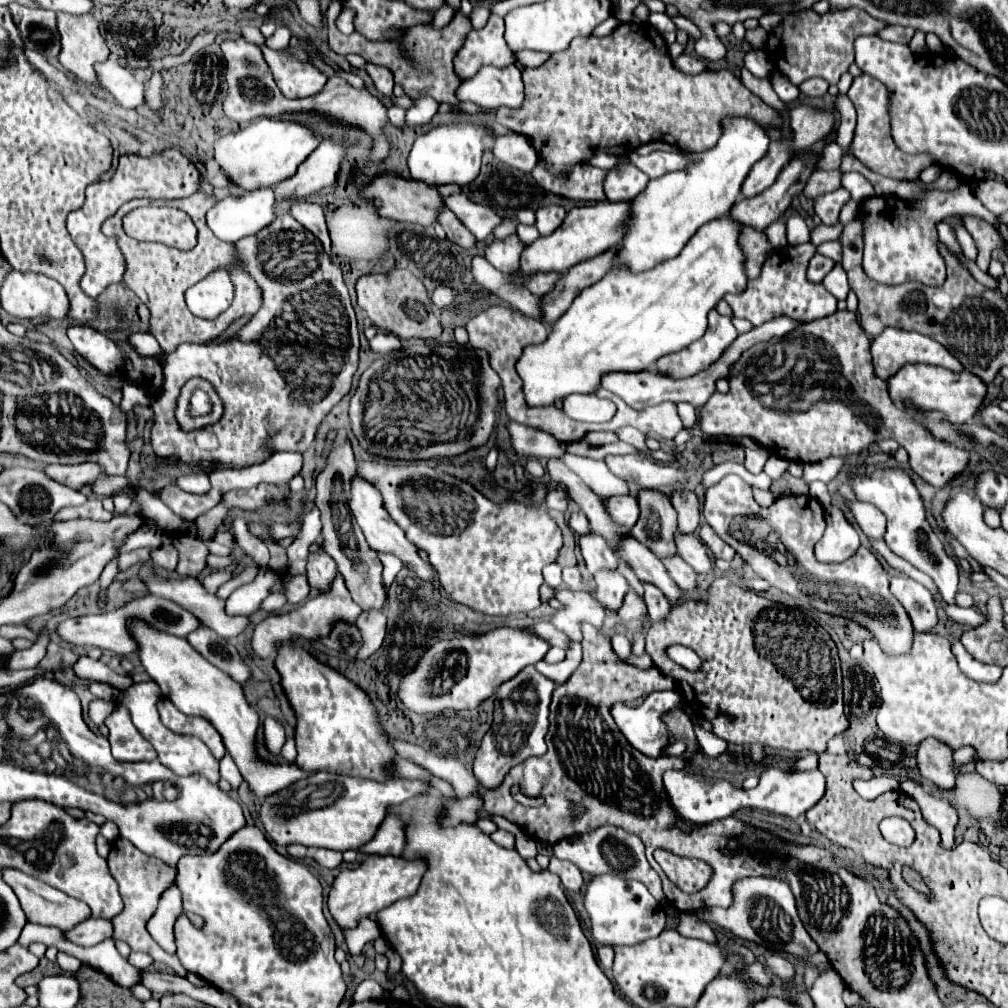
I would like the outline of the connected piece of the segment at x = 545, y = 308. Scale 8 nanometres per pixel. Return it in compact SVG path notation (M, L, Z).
M612 250L584 260L576 266L572 266L566 274L562 274L562 278L556 282L556 288L552 288L552 292L548 296L540 298L540 310L544 312L544 320L546 324L554 324L554 320L558 320L568 306L572 304L572 300L588 286L596 284L612 266Z

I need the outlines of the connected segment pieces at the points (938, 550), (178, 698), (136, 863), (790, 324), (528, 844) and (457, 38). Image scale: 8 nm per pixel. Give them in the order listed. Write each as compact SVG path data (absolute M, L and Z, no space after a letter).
M892 468L890 470L876 470L870 478L868 476L854 478L854 492L856 492L858 500L874 504L888 518L888 526L886 526L886 534L884 534L888 548L894 554L898 554L900 558L908 560L918 570L932 576L942 598L948 604L954 604L954 594L956 594L956 586L958 586L958 566L946 554L942 538L930 528L920 494L916 492L910 476L904 470L892 470Z
M130 620L128 630L138 644L138 658L148 672L148 676L160 686L166 698L174 702L174 706L188 716L202 716L214 724L214 728L222 734L226 750L232 754L236 766L242 776L248 780L250 790L264 800L266 796L286 788L288 784L310 776L300 770L296 764L270 764L256 758L254 752L254 736L260 724L260 716L246 702L242 694L242 686L234 682L226 672L210 664L200 652L196 652L186 638L170 636L168 632L156 632L156 628L148 628L144 620Z
M118 838L112 844L110 856L108 856L108 866L110 866L110 872L112 872L114 880L120 886L120 896L124 900L124 910L112 920L112 924L114 924L114 938L116 940L124 940L134 952L149 954L153 959L155 970L166 970L171 966L171 956L166 956L165 951L156 944L156 940L146 930L146 924L152 918L152 914L156 912L158 896L174 880L176 870L168 868L166 864L162 864L160 860L156 860L152 856L144 856L144 852L140 852L136 846L132 846L124 838Z
M774 318L770 320L768 324L762 324L758 328L752 328L750 332L746 334L740 334L720 356L720 360L716 360L716 364L712 364L708 370L702 370L690 378L682 378L682 380L672 380L672 378L666 378L666 376L660 376L656 372L650 372L650 370L642 370L642 372L610 372L602 378L602 388L614 392L616 396L620 396L628 406L640 410L640 408L646 408L646 406L656 406L660 402L690 402L694 408L696 406L702 406L708 402L708 398L716 392L716 380L720 378L726 378L728 376L728 368L740 358L740 352L748 350L752 344L758 344L758 342L768 342L772 338L782 338L786 336L788 332L792 332L794 328L798 326L796 320L792 318Z
M480 810L479 816L490 818L490 820L494 820L494 822L496 822L496 826L498 826L498 828L504 828L504 830L512 832L512 834L514 834L514 838L516 838L516 852L518 852L524 860L528 860L528 858L534 858L534 856L536 856L536 844L534 844L534 838L532 838L532 836L528 836L528 834L524 832L524 828L520 828L518 824L514 824L514 822L510 822L510 820L506 820L506 818L502 818L502 816L488 814L488 812L484 812L484 810Z
M330 2L326 12L326 28L328 28L328 42L334 52L342 56L360 54L366 58L366 62L386 66L392 70L394 80L402 84L404 92L410 98L432 96L438 102L448 102L452 106L450 112L458 112L460 100L456 100L456 88L462 80L456 76L452 60L456 56L456 50L462 48L468 32L472 30L472 24L464 14L456 14L454 20L444 30L432 30L428 26L412 26L412 28L404 28L404 36L400 36L400 40L364 40L364 36L360 36L360 32L356 30L350 36L344 36L336 28L336 18L340 12L342 12L342 4Z

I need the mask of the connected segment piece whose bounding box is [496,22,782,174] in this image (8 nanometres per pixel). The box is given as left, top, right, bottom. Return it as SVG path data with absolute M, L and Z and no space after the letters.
M624 22L604 38L576 38L564 52L552 54L544 66L526 68L522 80L526 92L524 104L518 110L498 108L496 120L514 132L526 134L538 156L546 160L548 168L556 174L600 152L628 156L636 152L638 146L654 140L668 140L674 146L702 152L704 148L712 148L720 138L720 120L724 120L724 116L748 116L762 128L782 126L782 116L752 94L730 70L704 70L700 74L680 72L672 64L664 38L650 24Z

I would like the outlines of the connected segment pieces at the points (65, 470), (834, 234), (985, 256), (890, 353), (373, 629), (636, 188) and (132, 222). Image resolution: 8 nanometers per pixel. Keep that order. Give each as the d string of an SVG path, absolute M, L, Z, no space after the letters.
M84 462L84 464L74 464L74 466L52 464L52 466L44 466L44 474L68 488L80 490L82 486L94 482L102 474L102 468L94 462Z
M840 222L834 224L834 226L824 226L824 224L820 224L820 226L816 226L816 228L810 232L810 242L814 242L814 244L818 246L820 242L836 240L836 238L840 236L840 232L842 232L842 224L840 224Z
M964 216L964 228L972 234L974 242L978 244L978 258L976 264L980 266L982 272L988 272L988 264L990 264L990 252L994 248L1006 248L1006 244L1002 242L1002 238L998 236L998 232L992 228L992 224L980 220L980 218L972 218L972 216Z
M886 328L880 338L876 336L872 340L872 366L878 378L886 380L888 376L892 376L898 368L902 368L904 364L928 364L928 366L942 366L950 372L962 372L962 364L936 340L922 336L918 332L904 332L898 328Z
M362 612L356 620L362 636L364 636L364 648L360 650L358 658L368 658L374 654L386 636L386 614L380 612Z
M634 164L614 168L604 180L606 198L610 202L628 202L634 196L638 196L648 182L650 178L644 176L644 172L640 172Z
M138 208L124 218L128 236L144 242L162 242L180 250L190 250L197 244L196 226L192 218L176 208Z

